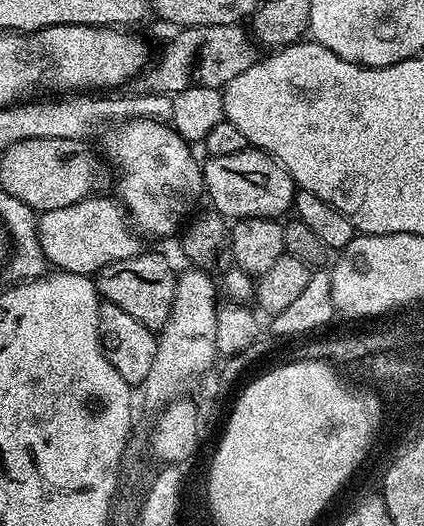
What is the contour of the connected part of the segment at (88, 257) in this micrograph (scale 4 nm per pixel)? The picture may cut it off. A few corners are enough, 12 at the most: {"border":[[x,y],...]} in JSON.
{"border":[[91,194],[37,217],[55,269],[93,277],[140,236],[117,199]]}

